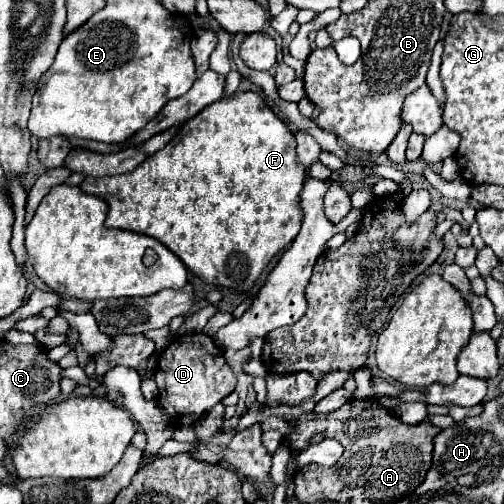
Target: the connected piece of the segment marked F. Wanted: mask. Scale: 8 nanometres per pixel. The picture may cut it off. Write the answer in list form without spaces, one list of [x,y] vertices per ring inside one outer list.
[[[253,90],[235,94],[213,102],[181,124],[171,142],[143,160],[135,170],[103,178],[85,176],[79,188],[107,202],[107,228],[123,228],[157,238],[207,284],[249,290],[271,258],[299,234],[303,220],[299,194],[305,170],[297,158],[295,136],[271,112],[265,100]]]

